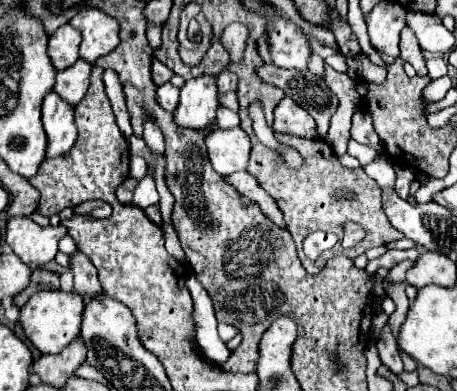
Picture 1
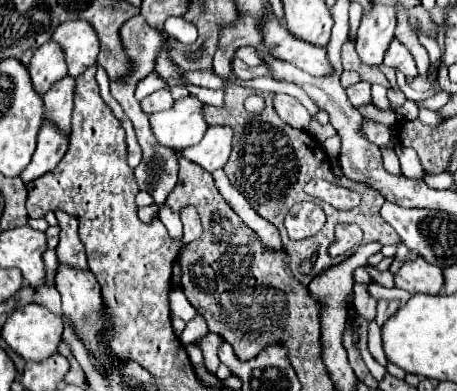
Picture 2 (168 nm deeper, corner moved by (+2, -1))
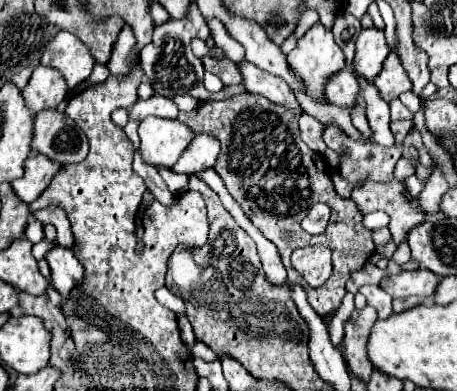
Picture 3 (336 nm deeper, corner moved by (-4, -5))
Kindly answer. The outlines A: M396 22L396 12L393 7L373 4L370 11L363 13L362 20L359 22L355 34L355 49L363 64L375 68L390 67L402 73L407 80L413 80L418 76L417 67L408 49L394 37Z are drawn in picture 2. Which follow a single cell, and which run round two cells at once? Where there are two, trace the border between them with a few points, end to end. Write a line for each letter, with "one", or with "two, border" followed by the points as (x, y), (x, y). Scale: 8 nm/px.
A: two, border (394, 37), (382, 57), (383, 65)

